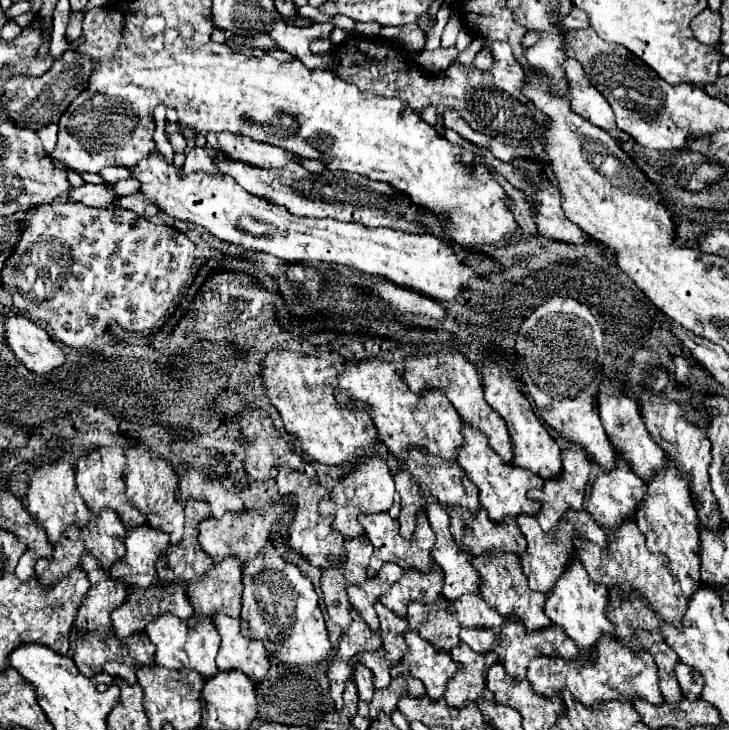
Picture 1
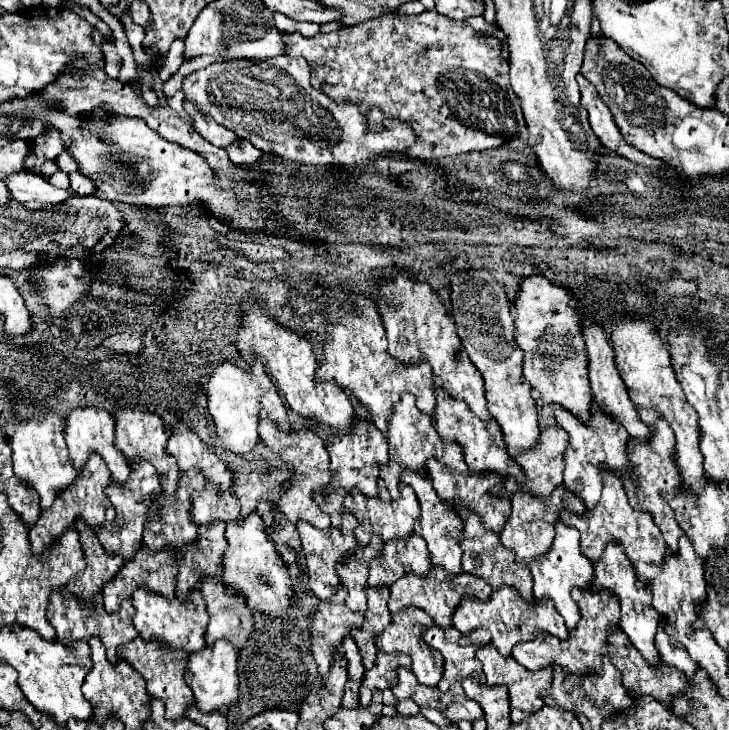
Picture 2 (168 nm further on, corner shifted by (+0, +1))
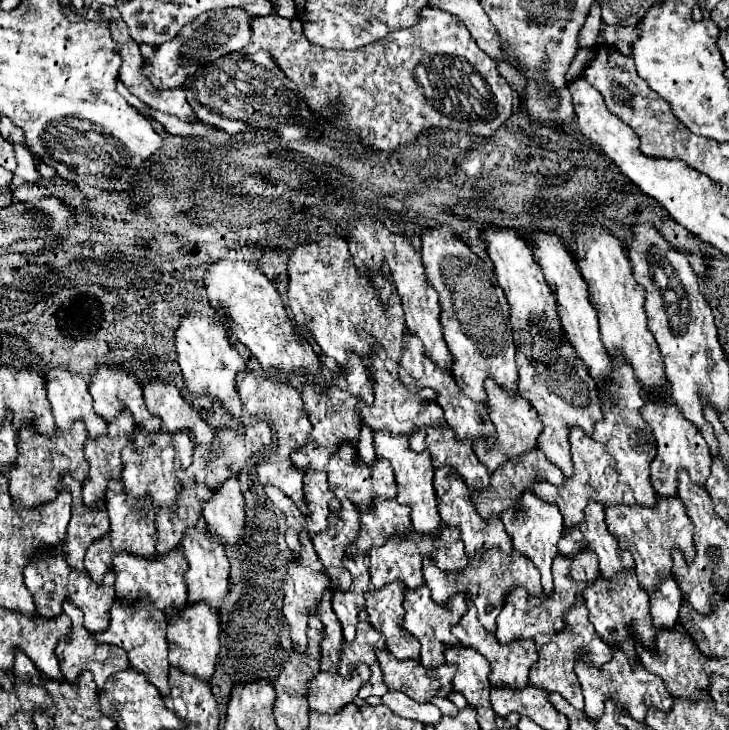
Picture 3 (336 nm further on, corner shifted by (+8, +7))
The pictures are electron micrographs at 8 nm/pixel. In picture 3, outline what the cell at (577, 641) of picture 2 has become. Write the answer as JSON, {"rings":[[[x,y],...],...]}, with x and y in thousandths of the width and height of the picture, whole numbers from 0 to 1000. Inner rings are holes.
{"rings":[[[809,752],[798,755],[790,763],[774,763],[765,760],[760,768],[760,815],[749,818],[749,821],[738,821],[724,815],[719,807],[705,807],[691,826],[689,840],[683,842],[683,864],[680,864],[680,875],[689,884],[697,884],[700,878],[711,878],[711,875],[733,875],[738,867],[746,870],[763,870],[774,862],[774,840],[790,826],[790,818],[818,796],[818,788],[823,785],[820,779],[820,760]]]}

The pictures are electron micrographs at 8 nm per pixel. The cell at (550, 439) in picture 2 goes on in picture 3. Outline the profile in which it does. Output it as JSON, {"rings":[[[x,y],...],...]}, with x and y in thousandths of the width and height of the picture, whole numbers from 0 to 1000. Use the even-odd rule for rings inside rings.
{"rings":[[[675,519],[667,522],[667,536],[669,536],[669,544],[672,544],[669,547],[669,566],[672,566],[672,574],[675,574],[675,579],[680,585],[680,610],[675,615],[667,615],[664,607],[653,607],[650,610],[650,621],[669,640],[669,645],[678,648],[694,632],[719,623],[719,618],[738,615],[738,599],[746,590],[743,588],[746,582],[741,582],[735,560],[730,560],[730,555],[719,544],[697,541]]]}

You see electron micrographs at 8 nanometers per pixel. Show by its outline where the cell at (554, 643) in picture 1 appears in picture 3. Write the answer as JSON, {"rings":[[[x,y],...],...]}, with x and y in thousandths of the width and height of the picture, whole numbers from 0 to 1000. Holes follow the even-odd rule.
{"rings":[[[672,752],[669,758],[664,755],[664,758],[658,758],[653,766],[647,766],[642,771],[636,785],[634,782],[628,782],[628,785],[604,782],[604,779],[595,777],[595,771],[590,766],[582,766],[582,793],[584,793],[587,807],[593,810],[593,821],[601,829],[615,826],[626,812],[634,812],[636,818],[642,818],[647,823],[647,829],[653,829],[653,834],[656,834],[658,853],[672,867],[680,867],[680,845],[686,842],[686,834],[691,834],[691,818],[702,807],[716,804],[724,812],[730,812],[733,818],[741,818],[741,821],[749,818],[746,807],[741,801],[738,779],[708,755],[702,760],[691,760],[691,758],[680,755],[680,752]]]}

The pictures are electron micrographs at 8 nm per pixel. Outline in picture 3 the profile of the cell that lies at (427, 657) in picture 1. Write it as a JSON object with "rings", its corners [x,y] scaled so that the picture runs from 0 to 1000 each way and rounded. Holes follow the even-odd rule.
{"rings":[[[535,799],[527,807],[510,807],[502,815],[505,856],[529,873],[529,886],[546,903],[568,903],[576,908],[576,878],[551,859],[554,848],[554,801]]]}

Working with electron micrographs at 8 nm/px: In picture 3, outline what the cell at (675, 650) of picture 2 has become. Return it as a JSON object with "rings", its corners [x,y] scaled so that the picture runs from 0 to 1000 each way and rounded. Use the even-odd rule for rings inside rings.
{"rings":[[[916,790],[905,804],[894,807],[892,812],[892,840],[894,840],[894,856],[900,864],[922,862],[930,848],[936,812],[925,796],[925,790]]]}

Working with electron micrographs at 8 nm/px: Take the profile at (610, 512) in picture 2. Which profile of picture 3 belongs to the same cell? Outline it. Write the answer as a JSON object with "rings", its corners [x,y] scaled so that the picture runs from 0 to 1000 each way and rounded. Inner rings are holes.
{"rings":[[[787,585],[782,590],[782,610],[785,610],[785,632],[787,632],[787,653],[776,656],[774,664],[763,667],[752,659],[738,659],[733,664],[733,678],[741,681],[743,686],[763,692],[768,697],[768,703],[774,705],[774,716],[787,725],[801,714],[801,697],[807,695],[807,689],[826,689],[829,695],[840,695],[840,692],[870,692],[870,681],[861,664],[848,662],[848,645],[845,645],[845,632],[840,632],[840,623],[829,618],[829,612],[823,607],[818,607],[815,601],[804,599],[801,590],[796,590],[793,585]]]}

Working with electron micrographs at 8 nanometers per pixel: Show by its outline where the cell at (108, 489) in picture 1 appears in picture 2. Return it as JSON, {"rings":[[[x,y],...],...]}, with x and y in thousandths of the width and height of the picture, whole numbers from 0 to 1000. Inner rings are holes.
{"rings":[[[104,558],[91,574],[88,599],[91,599],[93,615],[96,615],[96,629],[99,629],[104,642],[110,642],[118,634],[123,618],[134,618],[140,623],[140,629],[145,632],[151,648],[154,648],[154,659],[165,662],[165,659],[170,659],[176,653],[176,634],[173,634],[170,623],[156,610],[156,579],[154,579],[154,568],[145,560]]]}

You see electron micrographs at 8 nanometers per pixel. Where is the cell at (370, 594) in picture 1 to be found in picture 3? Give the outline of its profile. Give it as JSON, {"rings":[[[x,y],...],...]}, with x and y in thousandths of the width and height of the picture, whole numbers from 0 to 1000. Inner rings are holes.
{"rings":[[[469,686],[466,703],[453,703],[450,727],[428,736],[431,752],[464,810],[477,810],[483,801],[480,785],[472,777],[475,763],[472,752],[488,741],[491,730],[494,730],[494,703],[480,686]]]}

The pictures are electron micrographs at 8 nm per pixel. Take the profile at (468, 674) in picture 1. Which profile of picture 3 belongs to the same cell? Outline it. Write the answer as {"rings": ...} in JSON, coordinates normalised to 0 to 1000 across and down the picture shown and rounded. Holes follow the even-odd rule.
{"rings":[[[582,801],[576,807],[557,807],[557,815],[554,815],[554,834],[557,834],[557,842],[554,842],[554,862],[560,862],[576,881],[579,881],[579,911],[584,916],[595,916],[595,914],[604,914],[604,911],[612,911],[612,886],[634,886],[631,878],[626,878],[626,873],[620,873],[617,862],[620,856],[626,856],[631,851],[631,845],[636,845],[636,840],[642,837],[642,829],[636,823],[634,815],[623,818],[615,829],[598,829],[590,818],[590,807]]]}

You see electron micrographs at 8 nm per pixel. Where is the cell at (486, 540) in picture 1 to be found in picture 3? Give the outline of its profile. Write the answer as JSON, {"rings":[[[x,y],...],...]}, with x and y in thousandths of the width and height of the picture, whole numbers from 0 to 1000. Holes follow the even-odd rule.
{"rings":[[[615,585],[604,588],[582,588],[576,593],[568,593],[562,601],[562,610],[568,618],[587,615],[593,623],[593,637],[615,637],[623,640],[636,662],[653,675],[661,678],[661,673],[672,664],[672,648],[669,642],[656,632],[656,626],[647,618],[647,610],[642,604],[628,604]]]}

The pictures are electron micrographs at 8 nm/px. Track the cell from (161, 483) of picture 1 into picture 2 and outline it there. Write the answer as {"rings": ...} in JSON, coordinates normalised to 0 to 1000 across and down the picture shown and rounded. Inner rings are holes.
{"rings":[[[170,558],[170,560],[156,563],[156,579],[159,579],[156,607],[170,621],[170,626],[173,629],[203,629],[219,651],[222,670],[228,670],[230,675],[239,675],[241,659],[247,653],[247,642],[241,637],[241,629],[236,629],[236,623],[228,621],[230,593],[228,593],[228,582],[222,579],[222,574],[206,563],[184,563],[178,558]]]}

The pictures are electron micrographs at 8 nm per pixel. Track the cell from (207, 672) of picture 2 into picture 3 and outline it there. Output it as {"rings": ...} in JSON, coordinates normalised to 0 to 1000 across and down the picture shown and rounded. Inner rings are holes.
{"rings":[[[274,823],[274,829],[258,829],[252,840],[230,840],[230,884],[233,884],[233,911],[247,916],[250,922],[266,925],[277,933],[288,933],[291,922],[296,919],[296,905],[302,895],[302,856],[299,842]]]}

